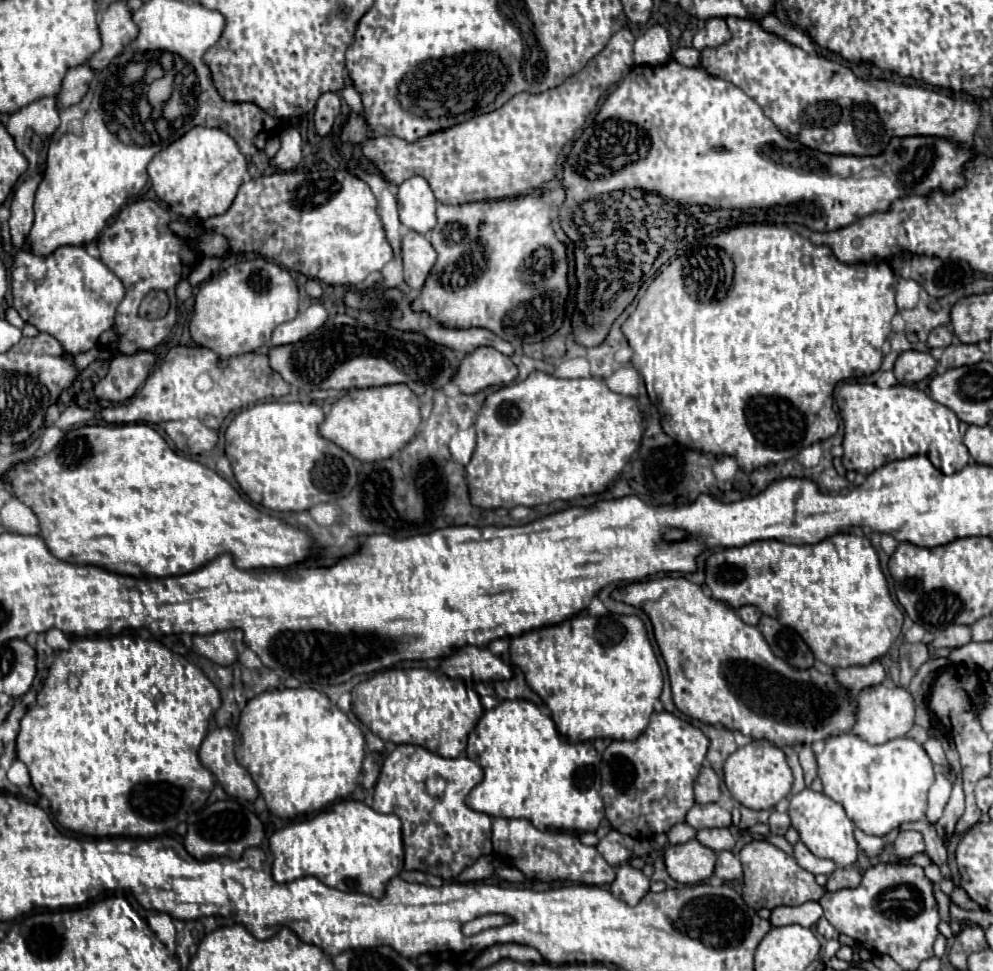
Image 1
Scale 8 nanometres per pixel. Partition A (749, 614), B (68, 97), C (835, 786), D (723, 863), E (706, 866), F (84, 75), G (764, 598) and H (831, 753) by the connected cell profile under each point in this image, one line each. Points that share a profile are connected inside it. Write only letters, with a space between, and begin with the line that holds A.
A
B F
C H
D
E
G

